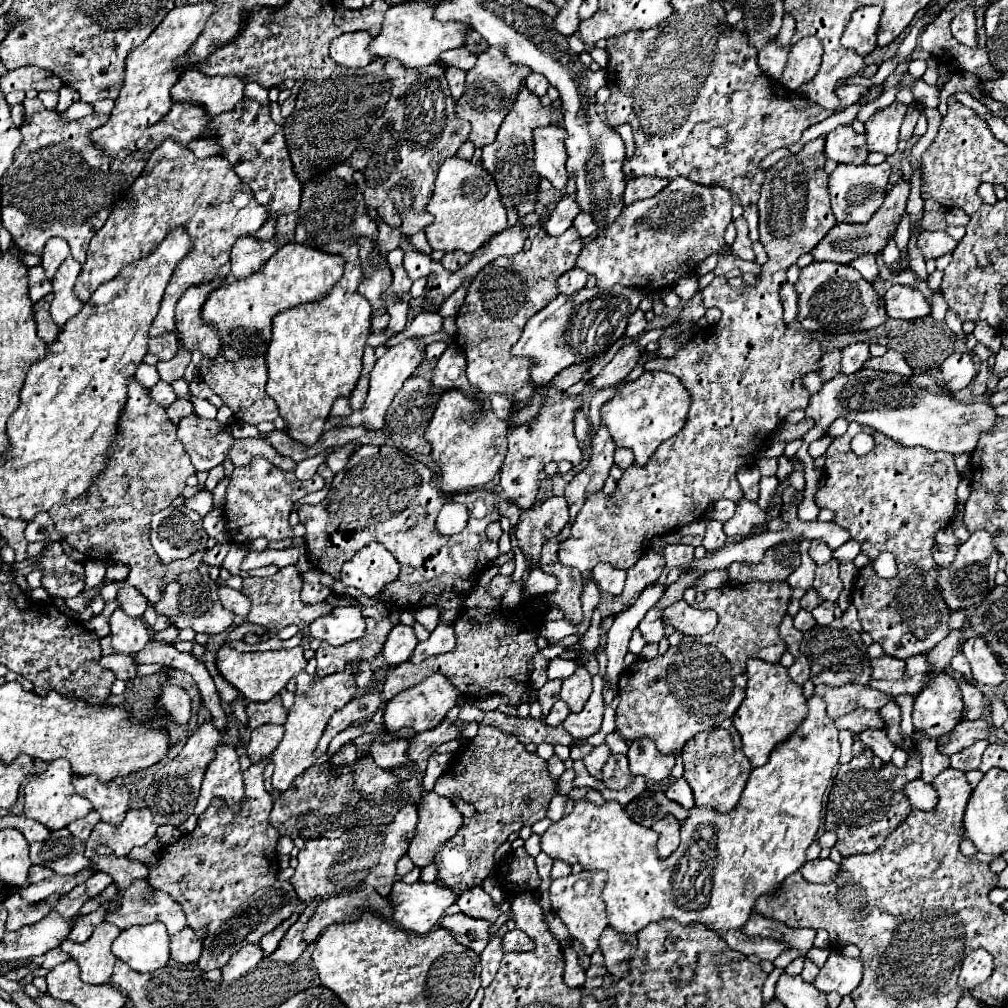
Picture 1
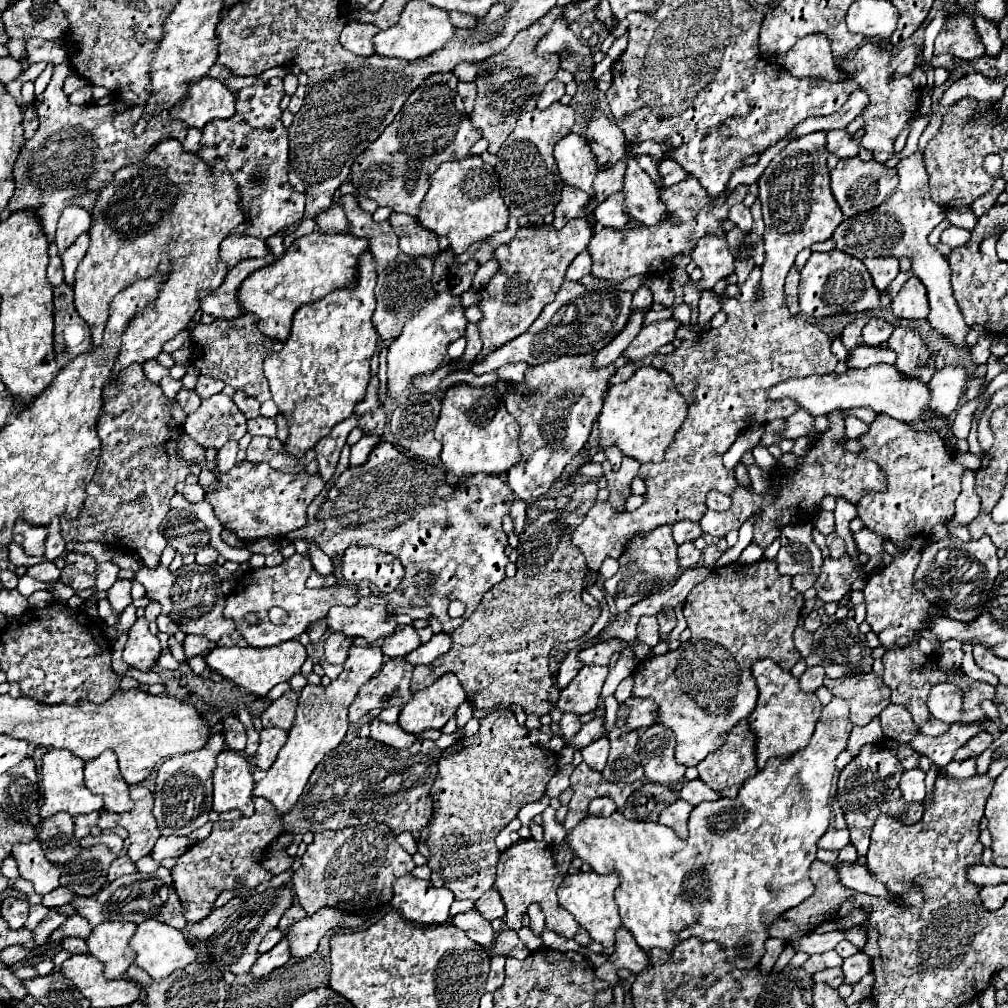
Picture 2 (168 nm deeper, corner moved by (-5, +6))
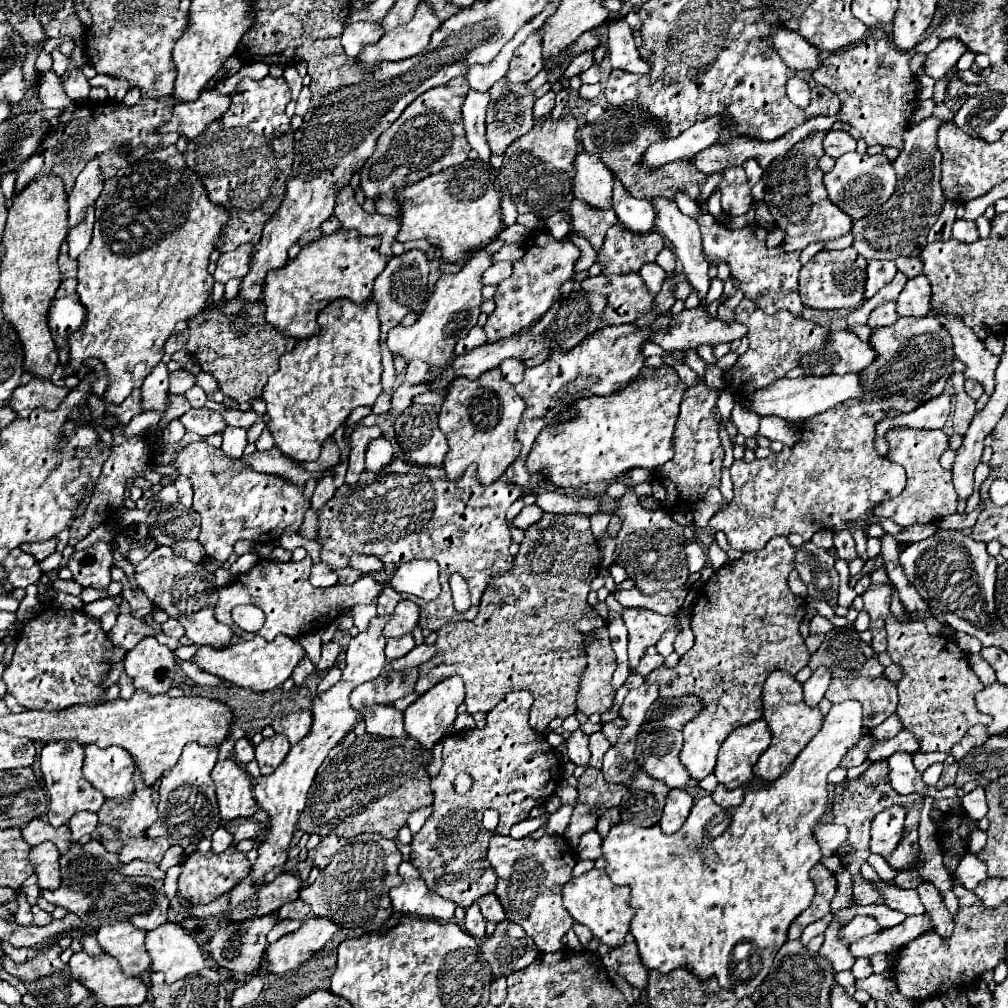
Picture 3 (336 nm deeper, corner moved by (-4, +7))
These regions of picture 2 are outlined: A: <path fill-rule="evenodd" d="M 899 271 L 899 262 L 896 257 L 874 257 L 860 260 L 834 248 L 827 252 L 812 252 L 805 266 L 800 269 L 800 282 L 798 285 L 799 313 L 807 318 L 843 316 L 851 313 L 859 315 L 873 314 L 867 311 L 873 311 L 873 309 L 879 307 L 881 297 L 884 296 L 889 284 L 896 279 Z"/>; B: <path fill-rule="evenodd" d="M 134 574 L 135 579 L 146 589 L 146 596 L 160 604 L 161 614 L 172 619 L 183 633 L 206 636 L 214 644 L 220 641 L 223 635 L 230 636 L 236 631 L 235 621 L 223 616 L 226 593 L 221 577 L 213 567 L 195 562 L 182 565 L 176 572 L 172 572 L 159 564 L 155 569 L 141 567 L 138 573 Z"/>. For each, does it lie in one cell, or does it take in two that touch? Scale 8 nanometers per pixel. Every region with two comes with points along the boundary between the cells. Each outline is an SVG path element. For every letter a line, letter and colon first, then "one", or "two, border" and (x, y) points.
A: two, border (864, 260), (863, 264), (870, 274), (873, 284), (883, 293)
B: one

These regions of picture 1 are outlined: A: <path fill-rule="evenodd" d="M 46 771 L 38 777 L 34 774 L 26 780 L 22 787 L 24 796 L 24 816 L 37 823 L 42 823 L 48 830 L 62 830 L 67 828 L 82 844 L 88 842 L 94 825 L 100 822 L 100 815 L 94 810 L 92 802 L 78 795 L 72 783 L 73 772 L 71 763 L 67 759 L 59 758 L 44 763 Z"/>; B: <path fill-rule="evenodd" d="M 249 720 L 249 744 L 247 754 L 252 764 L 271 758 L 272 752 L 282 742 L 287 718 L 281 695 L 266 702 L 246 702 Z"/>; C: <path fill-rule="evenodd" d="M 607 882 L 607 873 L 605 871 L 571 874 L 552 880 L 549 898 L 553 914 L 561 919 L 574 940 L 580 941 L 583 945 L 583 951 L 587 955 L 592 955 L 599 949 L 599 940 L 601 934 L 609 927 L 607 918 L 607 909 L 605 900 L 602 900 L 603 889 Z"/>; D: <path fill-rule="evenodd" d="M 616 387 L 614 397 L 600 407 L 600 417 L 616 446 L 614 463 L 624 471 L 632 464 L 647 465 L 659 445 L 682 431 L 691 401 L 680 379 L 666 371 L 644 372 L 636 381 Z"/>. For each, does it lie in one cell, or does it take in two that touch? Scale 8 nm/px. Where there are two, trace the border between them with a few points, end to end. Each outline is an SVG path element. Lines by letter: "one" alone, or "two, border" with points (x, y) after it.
A: two, border (93, 810), (84, 817), (73, 820), (67, 827)
B: two, border (282, 725), (267, 723), (256, 726), (249, 731)
C: one
D: two, border (616, 448), (625, 447), (629, 449), (635, 463)

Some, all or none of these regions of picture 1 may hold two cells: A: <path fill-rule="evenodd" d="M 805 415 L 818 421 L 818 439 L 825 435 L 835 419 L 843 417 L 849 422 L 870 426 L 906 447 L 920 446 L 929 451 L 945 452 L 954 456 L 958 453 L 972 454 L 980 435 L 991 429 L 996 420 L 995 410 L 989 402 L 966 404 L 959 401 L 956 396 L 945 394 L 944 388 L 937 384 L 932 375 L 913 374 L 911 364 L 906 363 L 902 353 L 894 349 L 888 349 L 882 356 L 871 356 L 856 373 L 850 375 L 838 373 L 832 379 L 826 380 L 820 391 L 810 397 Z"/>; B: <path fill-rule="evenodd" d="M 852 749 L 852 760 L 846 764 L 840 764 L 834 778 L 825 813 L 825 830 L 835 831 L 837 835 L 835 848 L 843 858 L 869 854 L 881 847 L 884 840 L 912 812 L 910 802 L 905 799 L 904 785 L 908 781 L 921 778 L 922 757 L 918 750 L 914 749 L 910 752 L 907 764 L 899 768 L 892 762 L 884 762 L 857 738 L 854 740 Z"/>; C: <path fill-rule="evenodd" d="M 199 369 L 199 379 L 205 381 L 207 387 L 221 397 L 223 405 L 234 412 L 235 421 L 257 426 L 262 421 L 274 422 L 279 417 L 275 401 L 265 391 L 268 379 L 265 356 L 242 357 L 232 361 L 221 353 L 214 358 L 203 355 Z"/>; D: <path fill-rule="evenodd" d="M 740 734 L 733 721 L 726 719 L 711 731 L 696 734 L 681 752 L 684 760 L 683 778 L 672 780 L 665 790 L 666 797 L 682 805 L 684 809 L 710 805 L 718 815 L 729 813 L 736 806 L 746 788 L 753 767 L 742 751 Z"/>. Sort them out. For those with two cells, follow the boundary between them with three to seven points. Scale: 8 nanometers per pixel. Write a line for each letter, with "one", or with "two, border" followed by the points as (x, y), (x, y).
A: two, border (863, 368), (894, 372), (906, 376), (913, 374)
B: one
C: one
D: two, border (683, 778), (691, 788), (695, 805)

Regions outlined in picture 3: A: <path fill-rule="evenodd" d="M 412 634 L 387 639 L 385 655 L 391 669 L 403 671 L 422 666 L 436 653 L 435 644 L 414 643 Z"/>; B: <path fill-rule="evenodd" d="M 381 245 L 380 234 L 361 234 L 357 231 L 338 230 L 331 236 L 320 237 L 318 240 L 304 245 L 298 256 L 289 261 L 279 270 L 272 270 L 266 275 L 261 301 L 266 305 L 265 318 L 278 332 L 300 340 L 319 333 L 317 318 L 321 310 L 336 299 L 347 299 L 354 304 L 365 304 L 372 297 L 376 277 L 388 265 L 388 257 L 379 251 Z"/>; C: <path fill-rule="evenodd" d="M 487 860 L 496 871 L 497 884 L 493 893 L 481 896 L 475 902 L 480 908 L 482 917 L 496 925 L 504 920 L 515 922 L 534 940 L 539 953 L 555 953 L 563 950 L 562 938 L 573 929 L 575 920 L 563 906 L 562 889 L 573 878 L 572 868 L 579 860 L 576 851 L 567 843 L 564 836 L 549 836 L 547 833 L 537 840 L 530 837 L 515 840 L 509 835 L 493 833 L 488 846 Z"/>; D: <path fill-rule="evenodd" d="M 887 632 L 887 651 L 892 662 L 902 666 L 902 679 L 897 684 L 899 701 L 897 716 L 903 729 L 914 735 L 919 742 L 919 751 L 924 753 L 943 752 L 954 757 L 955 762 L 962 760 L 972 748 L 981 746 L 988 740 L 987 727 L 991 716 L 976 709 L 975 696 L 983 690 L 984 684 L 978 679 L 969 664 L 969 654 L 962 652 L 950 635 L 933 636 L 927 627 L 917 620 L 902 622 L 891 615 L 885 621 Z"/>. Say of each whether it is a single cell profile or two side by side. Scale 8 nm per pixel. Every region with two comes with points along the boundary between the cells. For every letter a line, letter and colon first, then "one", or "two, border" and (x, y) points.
A: two, border (417, 645), (404, 655), (391, 659), (388, 662)
B: one
C: two, border (492, 893), (497, 897), (506, 919)
D: two, border (986, 727), (981, 724), (973, 725), (949, 750), (949, 754)

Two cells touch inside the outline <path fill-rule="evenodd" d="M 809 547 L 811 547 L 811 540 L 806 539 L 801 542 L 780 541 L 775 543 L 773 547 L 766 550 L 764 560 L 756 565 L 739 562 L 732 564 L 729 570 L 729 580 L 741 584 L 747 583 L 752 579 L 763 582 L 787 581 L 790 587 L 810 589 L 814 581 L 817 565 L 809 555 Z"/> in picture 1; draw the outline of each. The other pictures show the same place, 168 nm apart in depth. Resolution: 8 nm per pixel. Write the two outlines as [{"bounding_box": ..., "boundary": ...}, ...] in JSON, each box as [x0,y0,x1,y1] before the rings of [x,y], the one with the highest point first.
[{"bounding_box":[786,539,817,590],"boundary":[[[803,539],[799,542],[801,564],[799,564],[798,570],[791,573],[790,577],[786,579],[790,587],[805,590],[812,587],[817,565],[809,555],[809,547],[811,547],[811,540]]]},{"bounding_box":[729,541,801,583],"boundary":[[[780,541],[766,550],[764,560],[756,565],[734,563],[729,570],[729,580],[747,583],[752,579],[763,582],[786,581],[801,564],[799,542]]]}]

